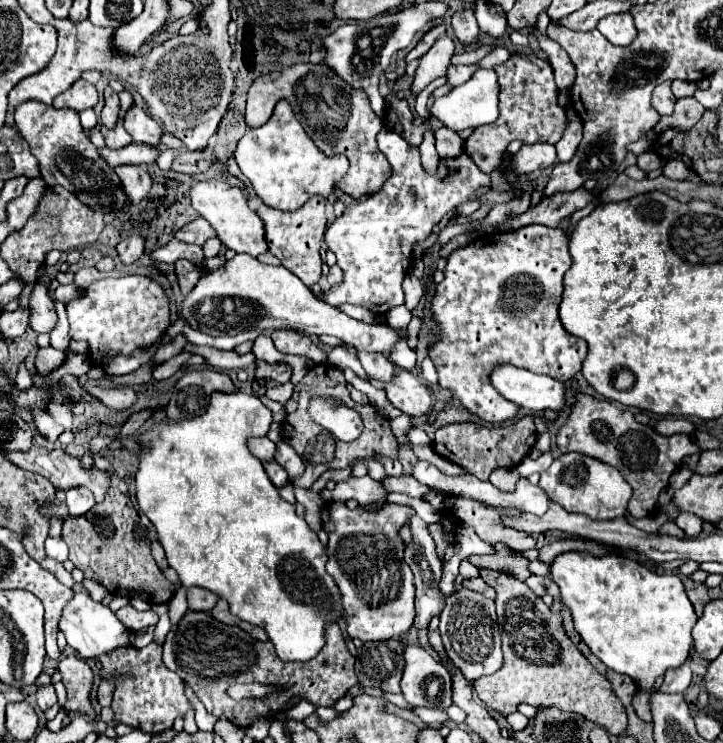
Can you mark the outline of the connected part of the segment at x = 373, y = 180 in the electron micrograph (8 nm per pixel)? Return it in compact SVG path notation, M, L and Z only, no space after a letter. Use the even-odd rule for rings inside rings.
M294 64L286 70L270 72L254 80L254 84L248 90L246 124L250 128L266 124L274 112L274 106L282 98L292 106L306 134L326 156L344 154L350 160L346 176L338 182L338 188L342 192L358 200L382 188L382 182L390 178L390 164L386 162L386 156L378 150L376 136L382 130L382 120L370 108L366 94L362 94L360 90L352 90L324 64Z

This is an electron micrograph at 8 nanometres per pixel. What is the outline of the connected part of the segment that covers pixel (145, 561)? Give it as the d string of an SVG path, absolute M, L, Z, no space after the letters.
M116 484L110 486L106 498L90 512L78 518L68 518L62 528L62 538L70 548L74 566L114 596L142 596L150 604L164 604L172 600L178 590L176 584L166 580L150 554L150 542L156 538L152 522L134 508L130 494L122 494Z

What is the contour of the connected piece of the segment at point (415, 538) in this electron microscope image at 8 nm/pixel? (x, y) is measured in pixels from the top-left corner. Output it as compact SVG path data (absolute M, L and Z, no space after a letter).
M412 516L410 530L412 530L412 542L406 544L404 558L406 558L406 564L414 572L414 586L416 586L416 620L414 620L414 626L420 630L420 628L428 628L430 620L434 616L438 616L444 608L444 594L438 588L440 574L442 574L442 562L436 554L436 544L428 532L426 522L422 522L422 518L418 518L418 516Z

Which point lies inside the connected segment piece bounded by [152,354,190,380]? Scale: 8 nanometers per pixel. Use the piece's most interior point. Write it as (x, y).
(165, 370)

